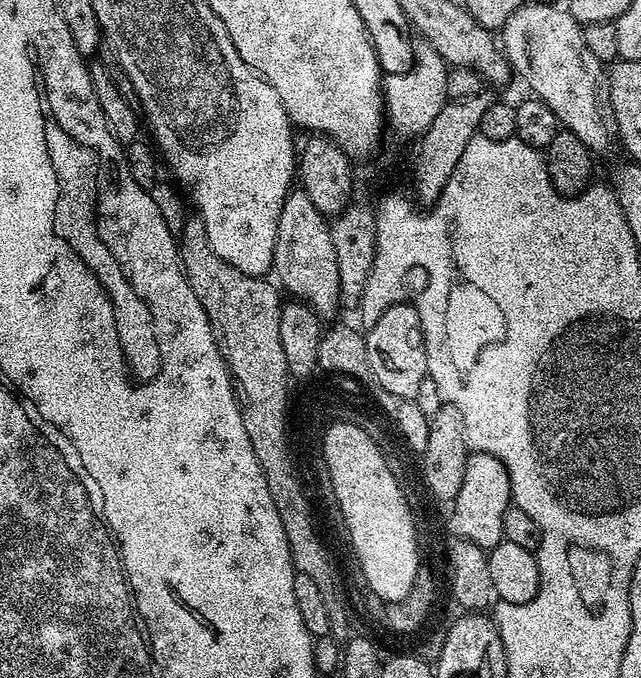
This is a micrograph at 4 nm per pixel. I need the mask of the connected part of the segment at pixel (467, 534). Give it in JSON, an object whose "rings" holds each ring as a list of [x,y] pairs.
{"rings":[[[473,451],[466,462],[466,475],[462,478],[460,500],[450,524],[453,531],[476,543],[482,549],[491,550],[504,539],[502,518],[512,504],[510,476],[506,466],[494,454]]]}

